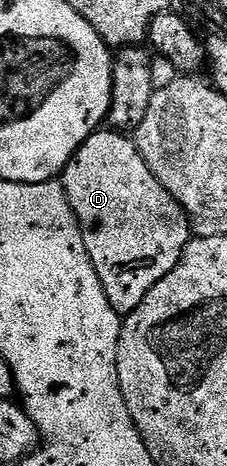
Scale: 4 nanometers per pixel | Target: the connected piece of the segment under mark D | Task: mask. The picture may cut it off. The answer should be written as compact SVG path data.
M97 129L78 148L72 160L64 166L62 182L70 209L74 209L80 222L98 281L102 281L102 289L112 308L123 317L138 309L138 305L142 305L142 297L146 297L146 293L150 293L150 289L154 289L154 285L158 285L158 281L162 281L162 277L178 265L194 232L188 225L188 214L180 208L178 201L174 201L174 197L170 197L170 193L166 193L158 177L150 173L135 142L115 129L104 130Z

